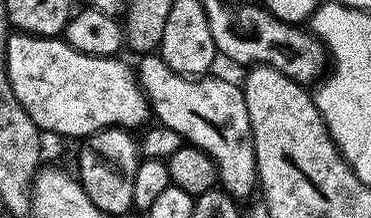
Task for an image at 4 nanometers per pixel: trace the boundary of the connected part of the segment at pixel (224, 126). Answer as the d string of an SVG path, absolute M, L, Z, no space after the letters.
M143 55L138 58L138 61L139 85L143 89L143 94L147 96L147 103L154 120L160 125L169 127L169 131L177 131L177 135L181 135L186 144L195 145L210 155L219 172L217 181L223 192L230 193L236 199L242 199L249 196L251 192L256 192L257 174L253 131L249 123L249 107L245 107L245 95L242 88L236 82L234 85L223 77L215 77L216 75L183 77L167 66L158 55Z

